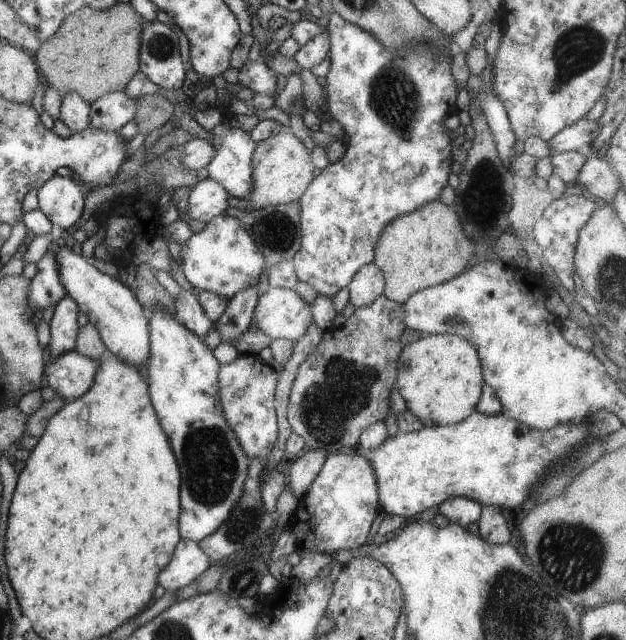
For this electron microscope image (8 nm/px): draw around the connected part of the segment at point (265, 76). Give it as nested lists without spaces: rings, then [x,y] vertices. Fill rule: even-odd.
[[[248,61],[239,68],[237,79],[240,85],[247,87],[252,93],[260,93],[260,95],[268,95],[272,97],[276,89],[276,75],[269,67],[260,61]]]

